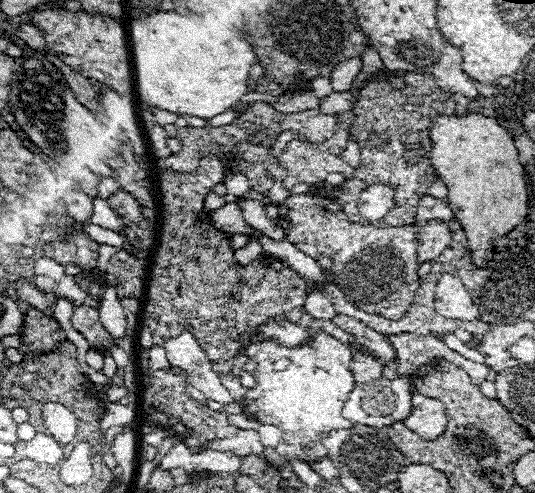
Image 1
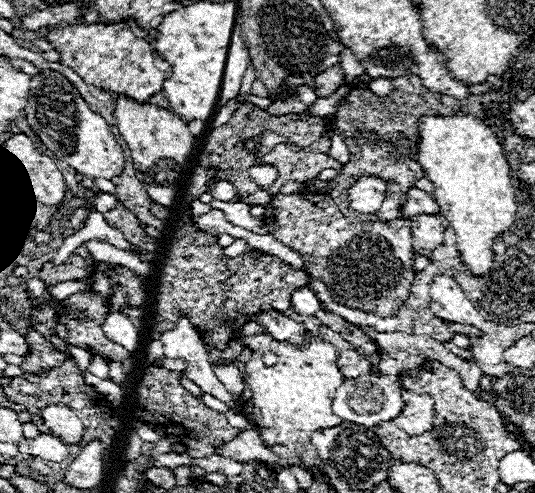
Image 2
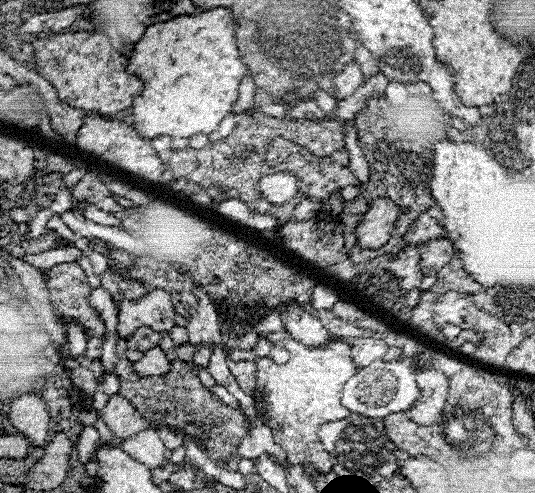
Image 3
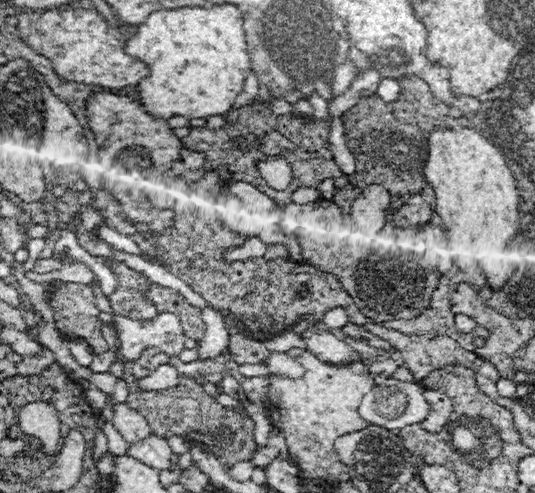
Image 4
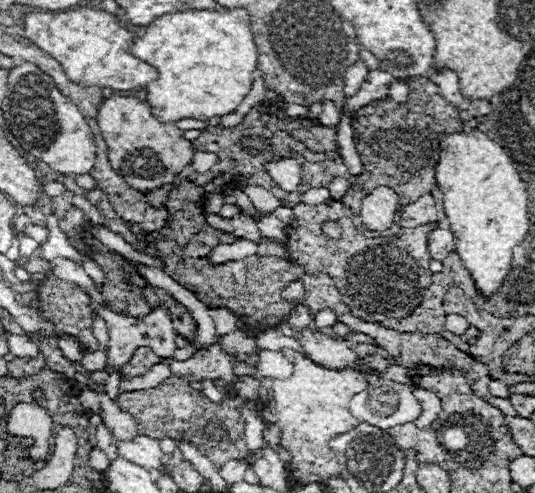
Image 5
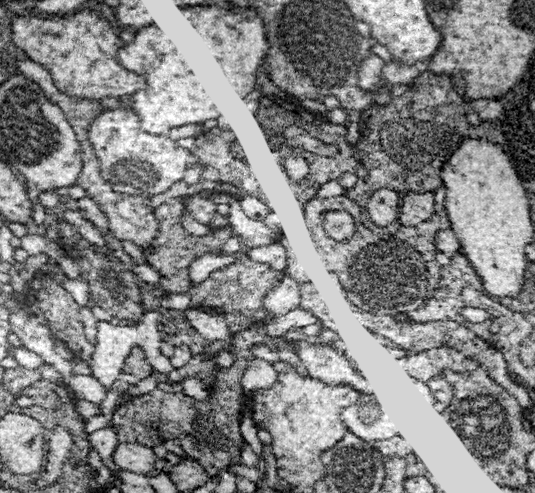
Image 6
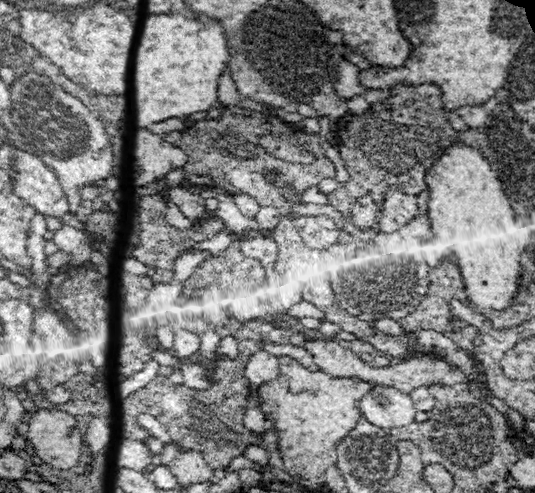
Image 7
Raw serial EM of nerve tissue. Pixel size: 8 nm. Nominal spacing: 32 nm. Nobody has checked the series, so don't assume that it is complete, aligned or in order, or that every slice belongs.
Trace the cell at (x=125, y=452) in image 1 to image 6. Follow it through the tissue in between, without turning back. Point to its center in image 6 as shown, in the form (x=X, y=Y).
(x=135, y=486)

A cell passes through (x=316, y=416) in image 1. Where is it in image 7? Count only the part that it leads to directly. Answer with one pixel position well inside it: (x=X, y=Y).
(x=313, y=411)

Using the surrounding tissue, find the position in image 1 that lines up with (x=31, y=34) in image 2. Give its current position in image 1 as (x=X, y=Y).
(x=15, y=16)

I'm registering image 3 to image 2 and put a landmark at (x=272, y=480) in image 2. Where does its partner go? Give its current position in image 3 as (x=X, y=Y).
(x=279, y=475)

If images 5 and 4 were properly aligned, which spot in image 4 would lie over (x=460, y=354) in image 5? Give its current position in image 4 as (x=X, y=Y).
(x=469, y=355)

